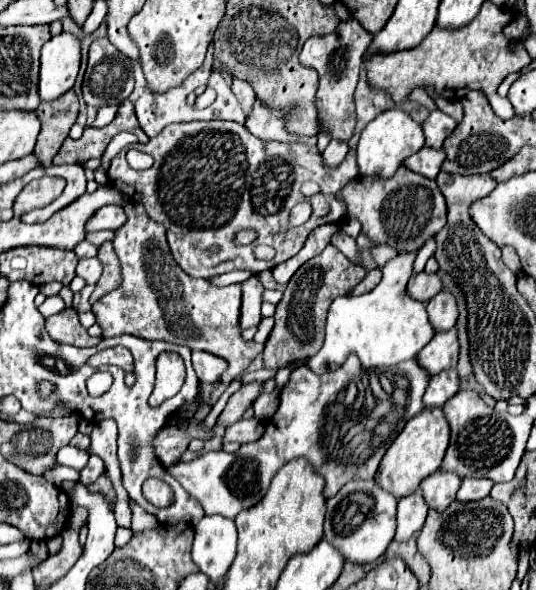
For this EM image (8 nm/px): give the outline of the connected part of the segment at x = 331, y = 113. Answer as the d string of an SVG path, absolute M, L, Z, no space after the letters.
M354 17L342 21L332 35L324 37L310 37L302 51L300 63L310 67L318 73L318 93L316 93L316 107L318 117L322 121L322 131L328 131L334 139L348 141L354 133L356 113L354 113L354 89L358 83L358 73L362 67L362 55L366 53L368 45L372 43L372 33L368 33Z

